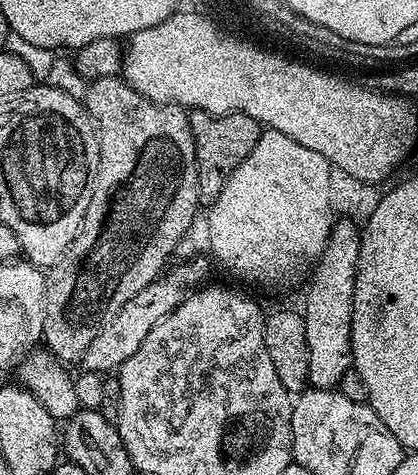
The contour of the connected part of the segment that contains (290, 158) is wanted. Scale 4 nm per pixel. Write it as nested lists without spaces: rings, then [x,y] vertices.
[[[266,128],[256,146],[252,146],[252,154],[236,166],[232,178],[228,178],[224,190],[220,190],[220,198],[209,205],[206,236],[215,258],[228,271],[246,280],[259,280],[262,284],[292,283],[298,272],[305,273],[308,266],[317,261],[330,237],[332,211],[328,202],[328,182],[331,169],[332,165],[316,154],[316,150],[300,146],[300,142],[288,138],[288,134],[280,134],[280,130]]]

